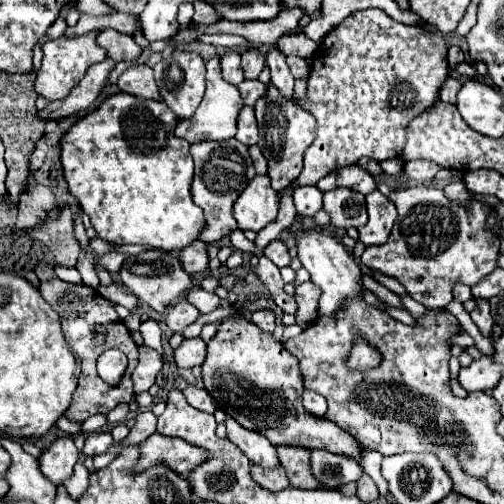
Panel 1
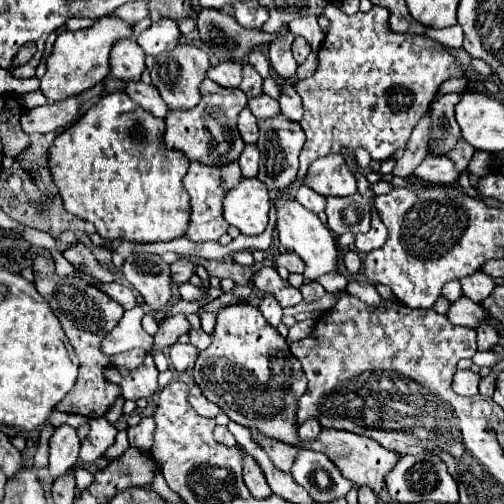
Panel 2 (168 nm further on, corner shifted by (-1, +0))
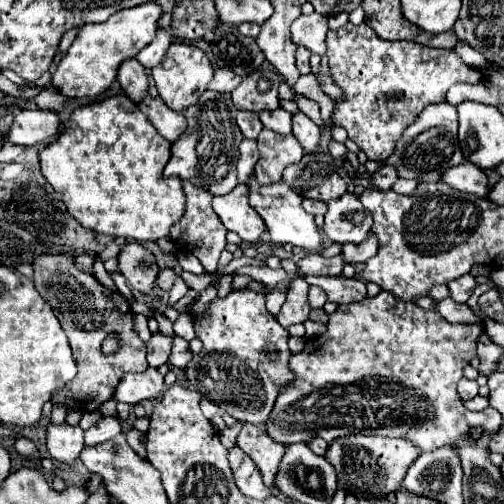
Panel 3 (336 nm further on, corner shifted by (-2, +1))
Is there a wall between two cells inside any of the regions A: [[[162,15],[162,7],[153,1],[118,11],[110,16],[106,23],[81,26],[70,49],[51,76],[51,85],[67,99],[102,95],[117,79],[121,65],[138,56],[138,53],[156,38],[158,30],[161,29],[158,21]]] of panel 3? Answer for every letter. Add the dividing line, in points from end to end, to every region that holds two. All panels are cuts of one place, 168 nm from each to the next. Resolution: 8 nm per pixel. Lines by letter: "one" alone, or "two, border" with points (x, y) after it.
A: one

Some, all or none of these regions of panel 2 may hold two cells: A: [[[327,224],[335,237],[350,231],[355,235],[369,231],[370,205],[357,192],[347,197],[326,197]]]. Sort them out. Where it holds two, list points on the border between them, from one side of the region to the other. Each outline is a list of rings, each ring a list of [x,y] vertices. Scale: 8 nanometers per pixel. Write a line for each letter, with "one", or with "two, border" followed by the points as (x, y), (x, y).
A: one

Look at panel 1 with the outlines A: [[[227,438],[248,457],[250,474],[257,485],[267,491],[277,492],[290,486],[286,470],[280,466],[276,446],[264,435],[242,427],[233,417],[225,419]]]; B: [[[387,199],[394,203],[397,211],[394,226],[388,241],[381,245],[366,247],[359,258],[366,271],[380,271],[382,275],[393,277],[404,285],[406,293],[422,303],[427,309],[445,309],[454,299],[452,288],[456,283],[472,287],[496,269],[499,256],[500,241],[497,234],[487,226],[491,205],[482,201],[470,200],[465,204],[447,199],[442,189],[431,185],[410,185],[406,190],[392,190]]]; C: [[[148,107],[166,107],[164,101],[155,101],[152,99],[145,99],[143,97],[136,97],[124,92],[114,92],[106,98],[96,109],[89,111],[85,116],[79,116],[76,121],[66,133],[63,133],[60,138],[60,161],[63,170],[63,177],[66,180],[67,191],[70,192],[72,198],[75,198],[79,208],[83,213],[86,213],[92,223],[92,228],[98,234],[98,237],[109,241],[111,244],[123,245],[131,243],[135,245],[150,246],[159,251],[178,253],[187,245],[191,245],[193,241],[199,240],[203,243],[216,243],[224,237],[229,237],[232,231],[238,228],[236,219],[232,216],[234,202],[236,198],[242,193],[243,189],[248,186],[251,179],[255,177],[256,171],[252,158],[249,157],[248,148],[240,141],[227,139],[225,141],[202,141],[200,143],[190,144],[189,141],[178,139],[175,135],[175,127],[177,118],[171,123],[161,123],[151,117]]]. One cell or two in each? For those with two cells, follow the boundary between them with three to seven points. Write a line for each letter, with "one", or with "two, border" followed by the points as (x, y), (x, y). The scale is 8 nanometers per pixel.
A: two, border (251, 464), (257, 464), (264, 468), (279, 466)
B: one
C: two, border (191, 144), (189, 152), (194, 166), (190, 194), (201, 208), (205, 221), (197, 239)

